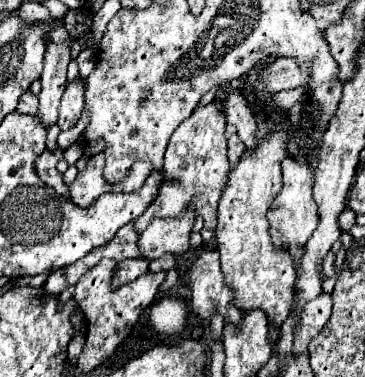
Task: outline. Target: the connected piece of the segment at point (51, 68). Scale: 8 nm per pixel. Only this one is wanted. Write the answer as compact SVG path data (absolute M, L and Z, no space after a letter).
M48 42L46 58L44 58L44 72L42 72L42 92L40 92L40 108L38 118L48 130L52 124L58 122L58 106L60 98L66 88L66 66L72 60L70 48L64 44Z

